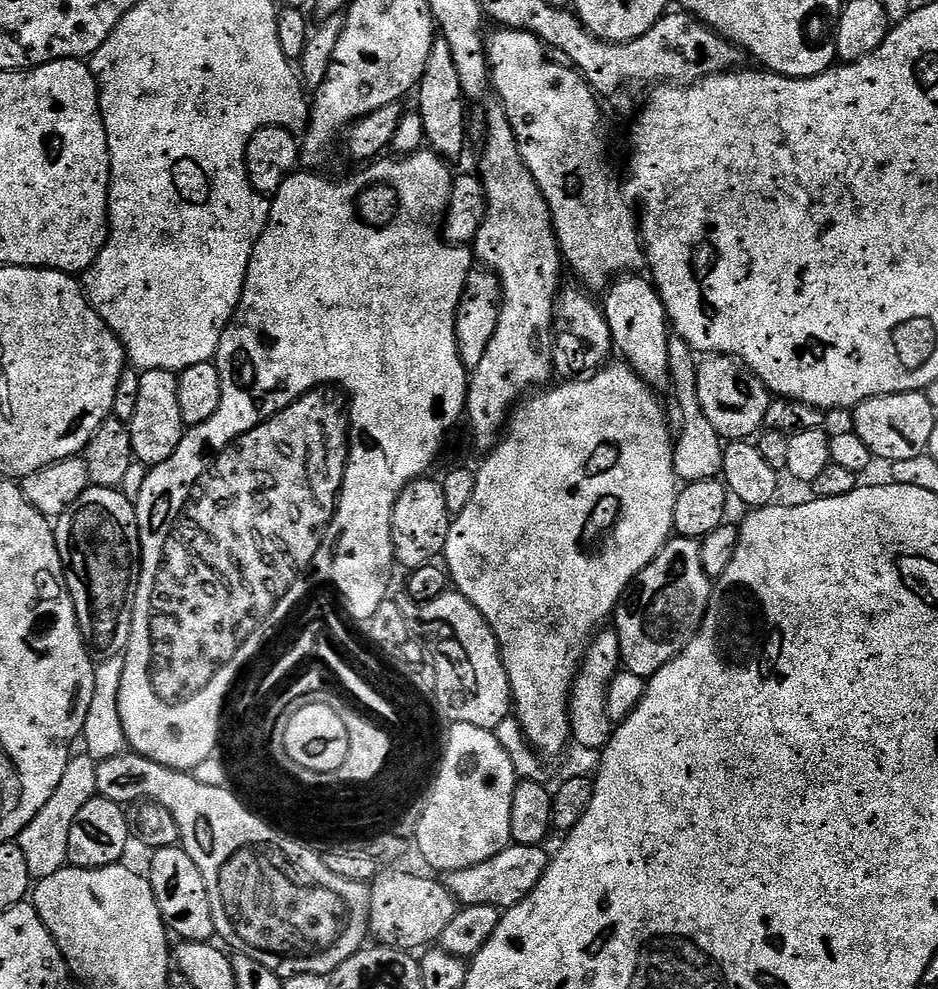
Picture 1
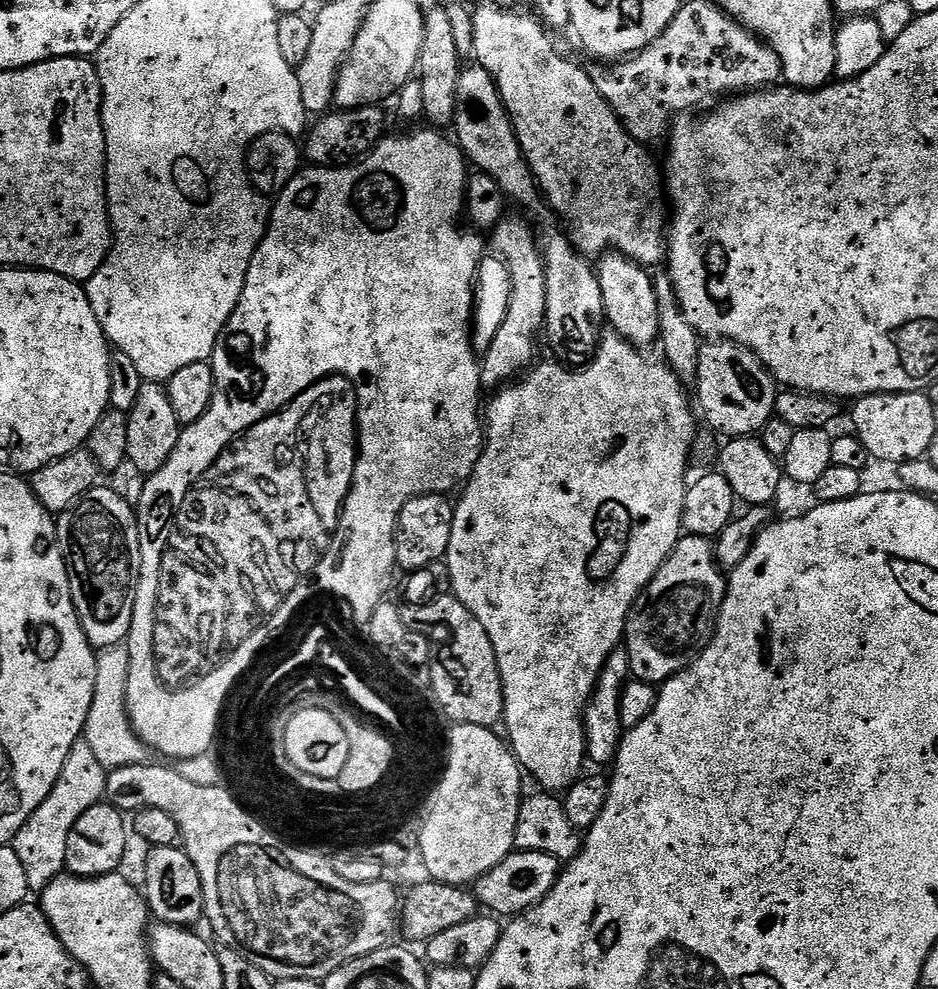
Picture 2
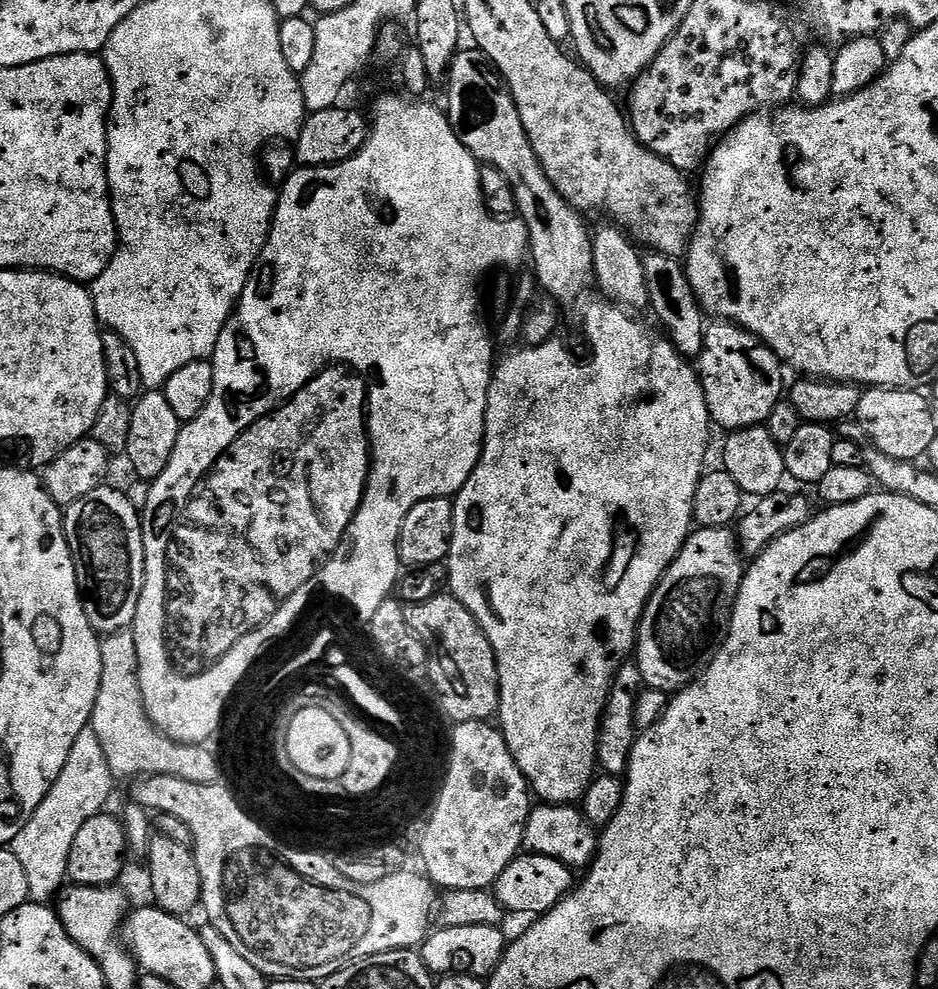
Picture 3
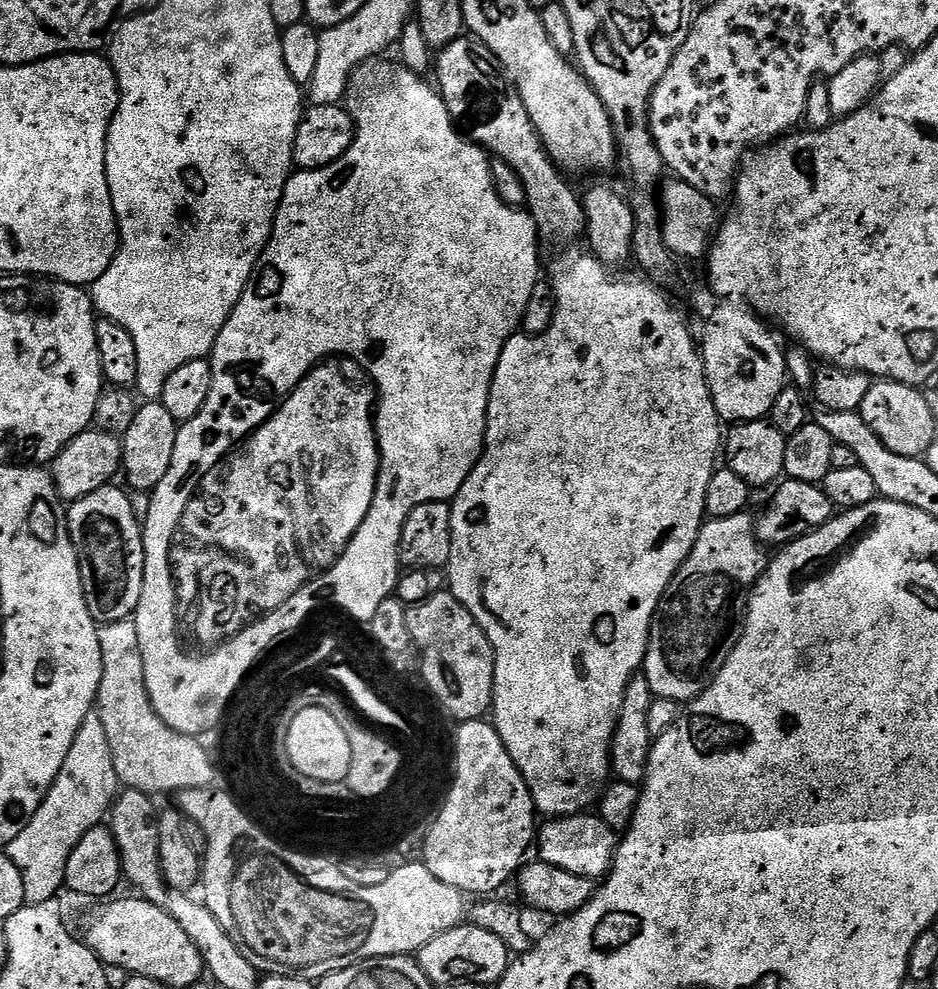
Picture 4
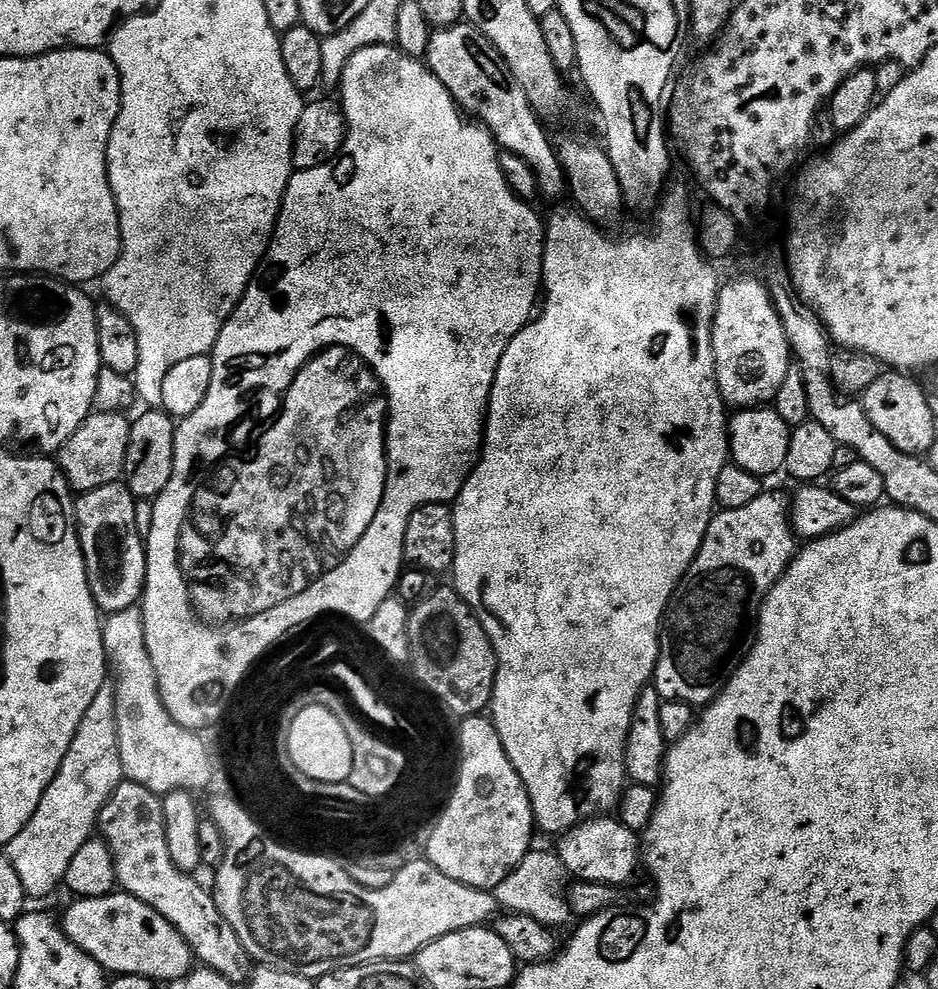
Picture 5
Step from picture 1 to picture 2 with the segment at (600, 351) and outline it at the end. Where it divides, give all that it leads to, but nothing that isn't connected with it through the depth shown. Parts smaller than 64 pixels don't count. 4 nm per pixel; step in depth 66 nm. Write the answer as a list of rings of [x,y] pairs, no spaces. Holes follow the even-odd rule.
[[[471,67],[461,71],[456,87],[456,105],[451,123],[451,127],[456,128],[455,143],[473,169],[494,178],[509,201],[521,204],[528,211],[526,216],[534,225],[546,274],[543,331],[546,336],[548,332],[548,344],[559,363],[565,366],[587,366],[596,357],[602,339],[600,327],[606,324],[597,269],[593,265],[591,268],[589,259],[577,252],[548,207],[536,177],[524,160],[516,132],[512,129],[512,119],[508,116],[500,91],[496,89],[494,78],[482,67]]]

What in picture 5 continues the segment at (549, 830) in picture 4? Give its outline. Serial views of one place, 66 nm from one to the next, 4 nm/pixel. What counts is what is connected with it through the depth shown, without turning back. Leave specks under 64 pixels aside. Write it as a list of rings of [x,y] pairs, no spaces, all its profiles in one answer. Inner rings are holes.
[[[593,818],[577,824],[559,837],[558,857],[569,877],[586,883],[623,886],[632,880],[636,863],[642,860],[642,844],[637,833],[631,832],[616,818]]]

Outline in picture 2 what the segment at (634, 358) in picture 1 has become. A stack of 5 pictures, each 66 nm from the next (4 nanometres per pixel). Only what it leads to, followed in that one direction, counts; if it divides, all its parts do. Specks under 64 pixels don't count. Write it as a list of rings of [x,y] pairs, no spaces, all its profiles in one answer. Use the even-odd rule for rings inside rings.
[[[605,254],[598,260],[598,275],[602,286],[602,302],[607,323],[611,331],[623,336],[634,348],[647,349],[647,344],[657,343],[658,300],[654,298],[653,277],[647,276],[645,269],[633,260],[619,254]]]

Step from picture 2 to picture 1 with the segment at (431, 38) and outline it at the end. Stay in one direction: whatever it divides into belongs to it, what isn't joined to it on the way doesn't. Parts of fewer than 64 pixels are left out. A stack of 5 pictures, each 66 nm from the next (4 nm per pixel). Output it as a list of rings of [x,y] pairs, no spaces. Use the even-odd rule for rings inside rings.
[[[442,38],[432,41],[430,56],[426,58],[426,68],[422,70],[422,78],[418,85],[420,105],[418,111],[424,127],[424,139],[427,147],[445,161],[453,162],[464,152],[464,143],[468,140],[468,118],[464,114],[466,97],[458,78],[458,68],[454,66],[454,58],[450,54],[450,46]]]

